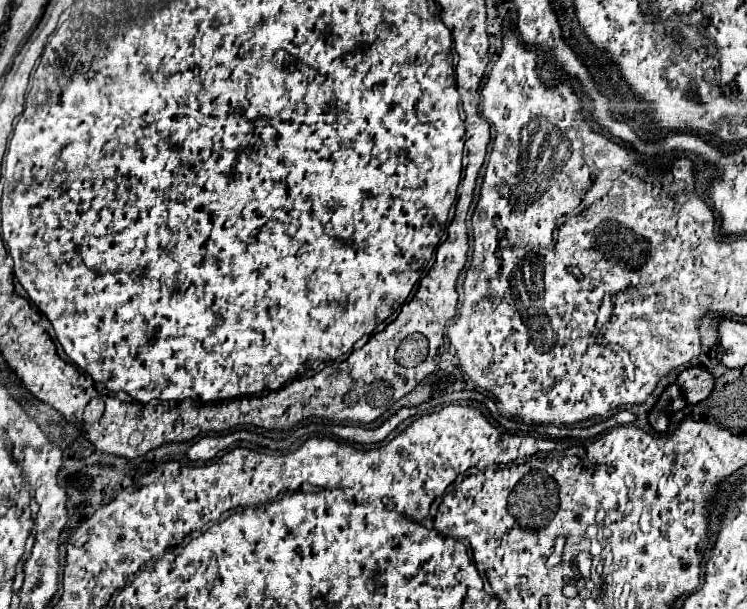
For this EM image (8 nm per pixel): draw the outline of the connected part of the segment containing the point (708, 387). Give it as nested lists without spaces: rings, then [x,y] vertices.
[[[691,367],[679,375],[677,385],[683,389],[687,401],[695,405],[695,403],[701,403],[705,397],[709,397],[709,393],[715,387],[715,379],[709,371],[701,367]]]

